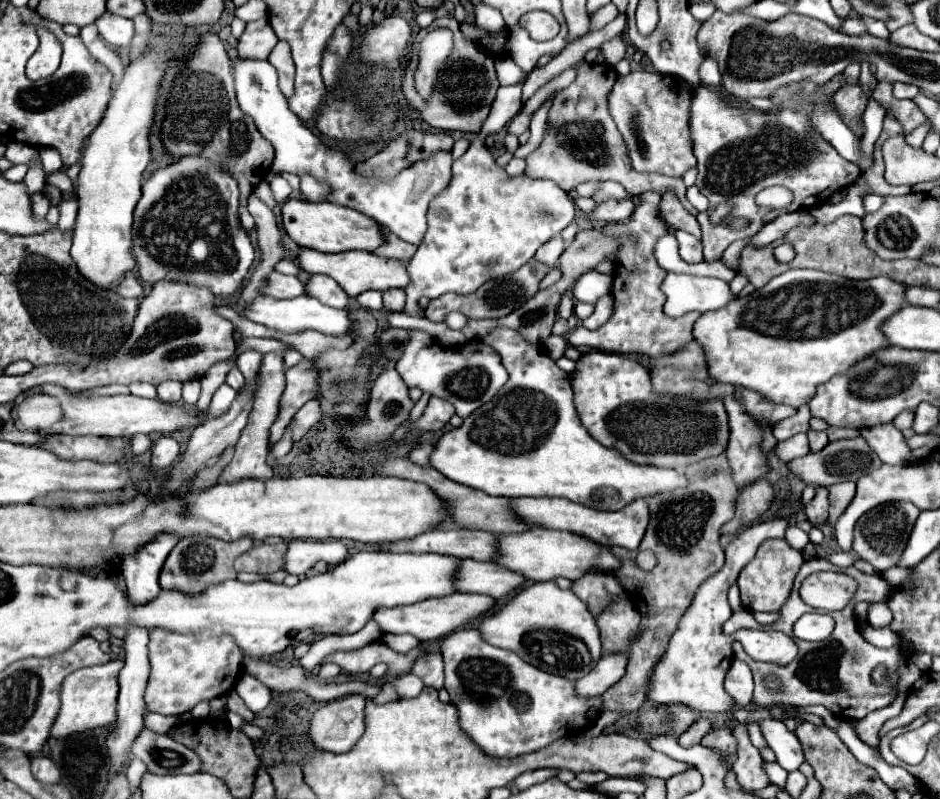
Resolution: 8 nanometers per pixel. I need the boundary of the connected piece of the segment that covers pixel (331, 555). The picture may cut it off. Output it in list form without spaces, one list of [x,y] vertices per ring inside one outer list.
[[[290,541],[284,557],[284,571],[292,575],[304,575],[318,561],[338,565],[348,557],[348,549],[342,541]]]

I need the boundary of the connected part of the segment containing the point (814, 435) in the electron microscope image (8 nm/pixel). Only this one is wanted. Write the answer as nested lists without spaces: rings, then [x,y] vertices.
[[[809,430],[807,435],[811,452],[818,452],[826,447],[826,443],[828,443],[826,431],[820,431],[818,433],[818,431]]]

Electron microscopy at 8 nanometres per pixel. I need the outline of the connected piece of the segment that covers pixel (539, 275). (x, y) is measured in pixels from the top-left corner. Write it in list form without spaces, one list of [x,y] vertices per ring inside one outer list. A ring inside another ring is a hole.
[[[530,259],[526,265],[522,265],[522,269],[506,275],[506,277],[498,277],[494,281],[488,281],[486,285],[482,285],[480,289],[476,289],[474,293],[470,295],[458,295],[458,293],[446,293],[442,297],[436,297],[436,299],[430,299],[428,307],[424,309],[424,315],[430,319],[430,321],[444,321],[448,313],[452,311],[460,311],[464,313],[466,317],[470,319],[496,319],[496,317],[504,317],[508,313],[512,313],[514,309],[522,307],[530,297],[534,297],[538,293],[538,285],[540,281],[546,277],[548,271],[556,269],[550,267],[550,265],[544,265],[536,259]]]

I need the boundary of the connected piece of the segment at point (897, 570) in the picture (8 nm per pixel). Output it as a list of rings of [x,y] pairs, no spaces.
[[[892,567],[892,569],[888,569],[888,571],[880,571],[878,573],[884,581],[888,581],[890,585],[900,585],[900,583],[904,583],[906,579],[908,579],[908,575],[910,575],[910,569],[902,569],[902,567]]]

